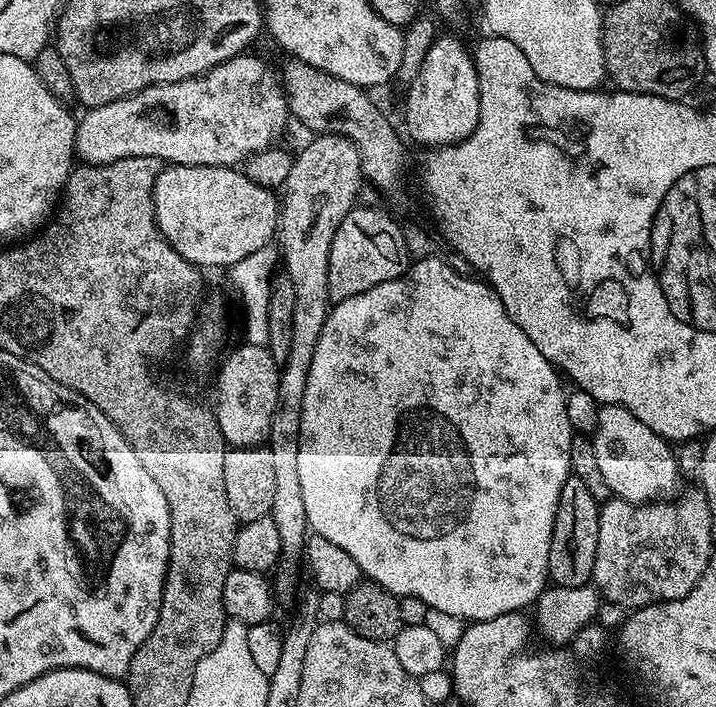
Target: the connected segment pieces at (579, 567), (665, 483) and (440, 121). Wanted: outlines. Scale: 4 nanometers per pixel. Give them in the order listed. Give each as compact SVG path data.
M569 475L560 491L560 501L554 518L554 534L550 538L548 578L553 585L582 586L591 581L594 558L598 554L599 517L600 504L590 494L590 490L586 490L582 478Z
M605 404L599 411L596 433L591 433L590 439L612 496L641 506L671 497L668 495L680 484L680 464L672 453L673 445L654 434L646 422L638 422L621 404Z
M437 35L426 51L417 80L407 88L404 97L404 124L423 146L442 148L474 134L474 126L480 121L480 95L469 45L464 45L456 36Z

